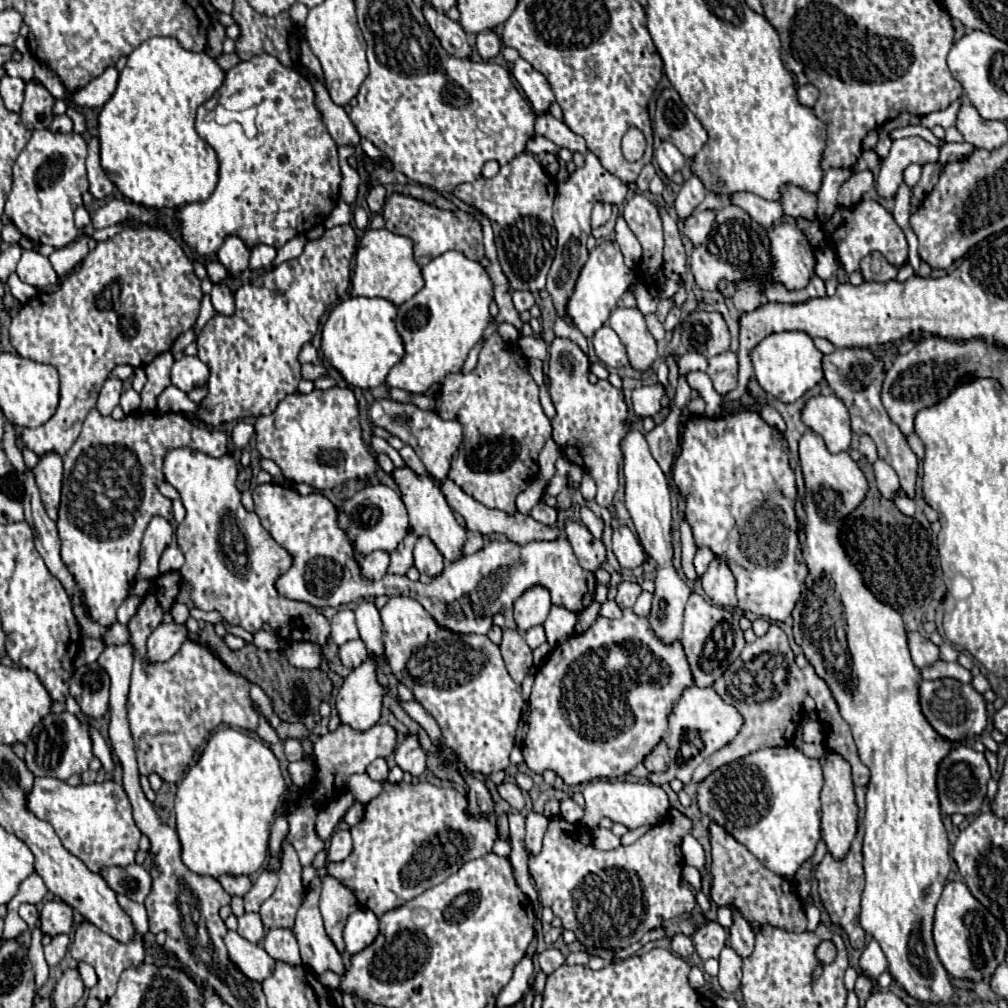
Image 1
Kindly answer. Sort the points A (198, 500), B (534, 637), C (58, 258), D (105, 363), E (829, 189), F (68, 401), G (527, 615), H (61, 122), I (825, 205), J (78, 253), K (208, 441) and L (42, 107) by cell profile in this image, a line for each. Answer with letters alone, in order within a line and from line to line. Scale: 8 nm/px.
A
B
C J
D F
E I
G
H
K
L

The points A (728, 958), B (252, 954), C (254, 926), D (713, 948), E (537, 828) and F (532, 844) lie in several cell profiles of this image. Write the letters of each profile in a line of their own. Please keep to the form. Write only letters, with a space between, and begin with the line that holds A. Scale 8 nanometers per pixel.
A
B
C
D
E F

